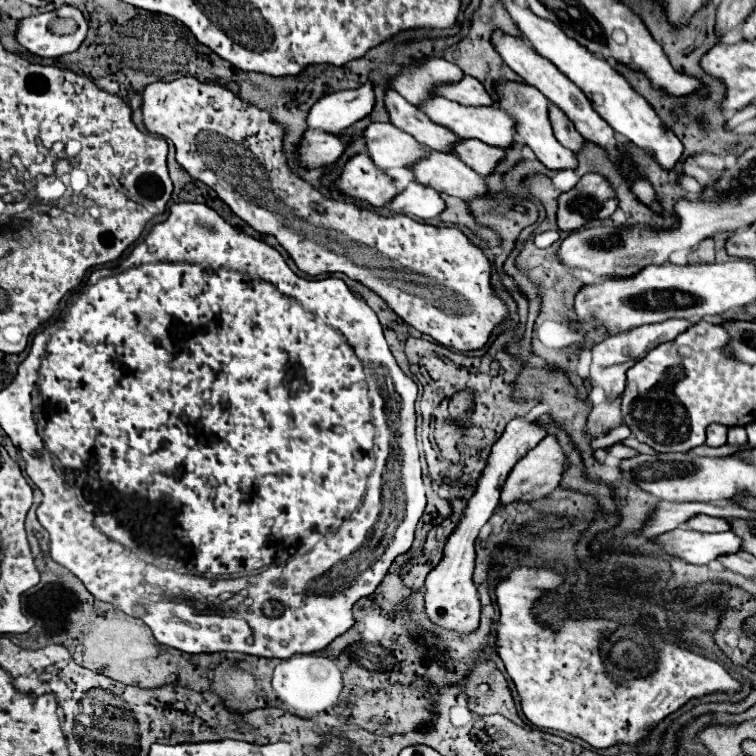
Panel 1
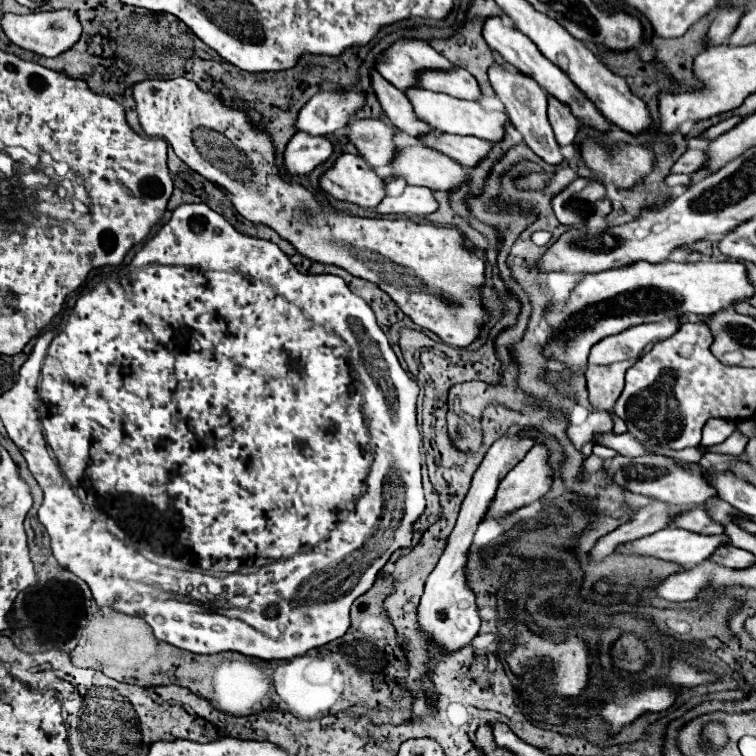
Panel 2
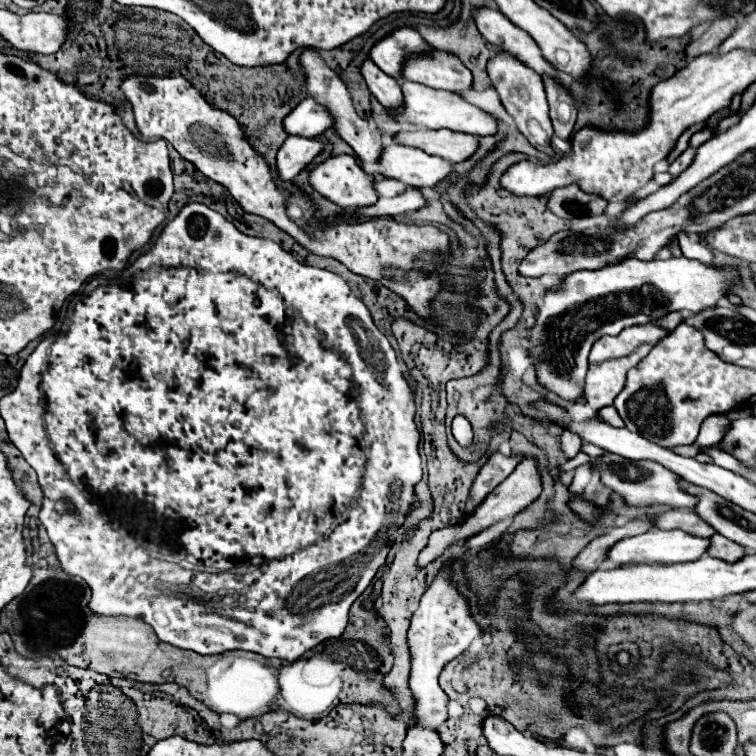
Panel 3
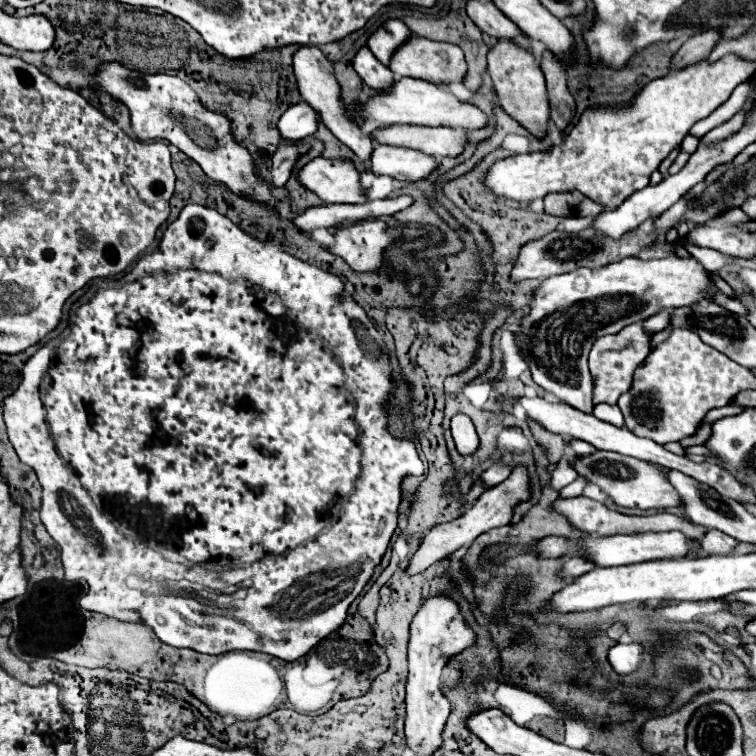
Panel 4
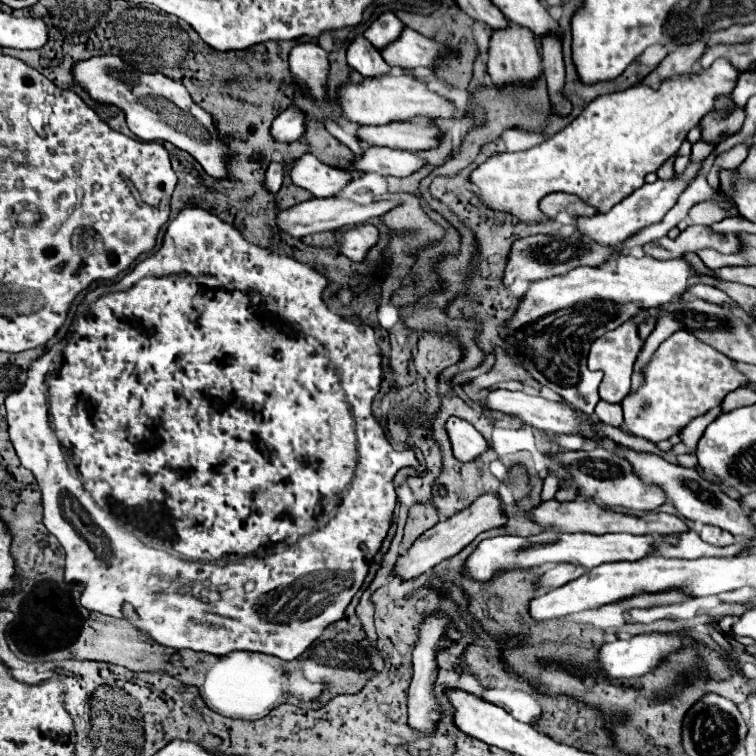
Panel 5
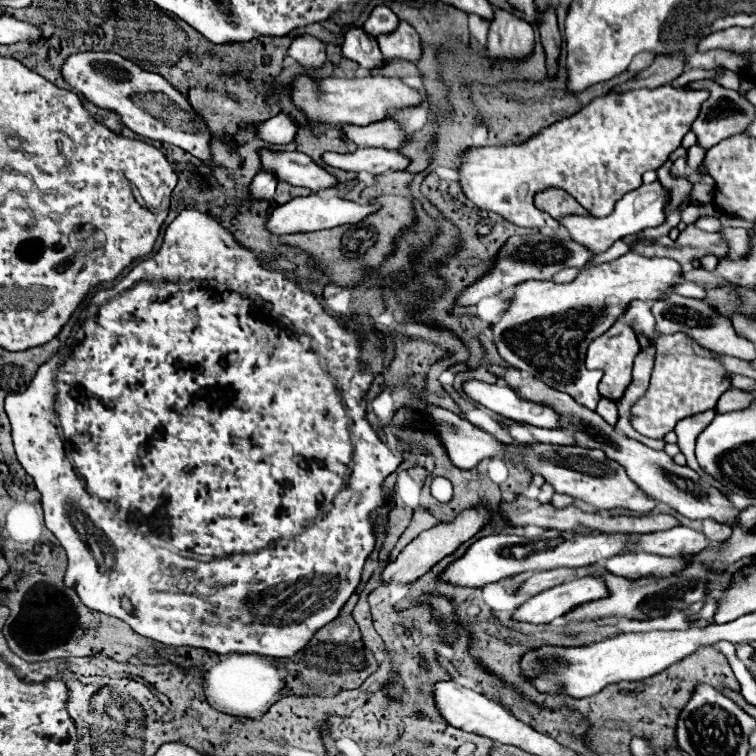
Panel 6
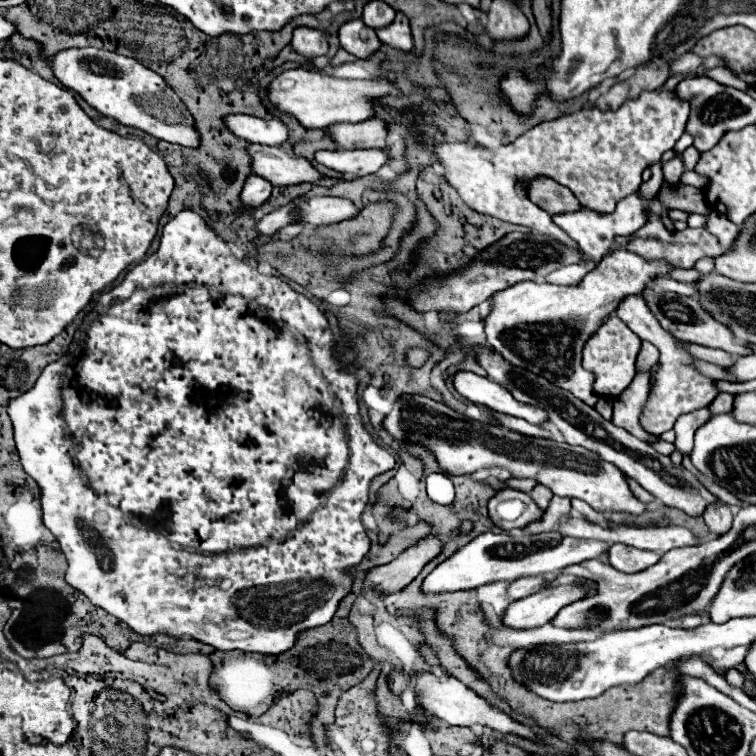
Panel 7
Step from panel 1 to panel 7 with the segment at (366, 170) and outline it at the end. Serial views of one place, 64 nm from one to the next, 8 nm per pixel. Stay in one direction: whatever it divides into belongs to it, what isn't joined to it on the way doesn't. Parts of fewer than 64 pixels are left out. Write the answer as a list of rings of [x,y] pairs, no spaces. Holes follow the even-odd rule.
[[[248,144],[246,152],[252,160],[252,174],[264,176],[272,186],[290,186],[300,182],[316,184],[320,174],[300,156],[290,156],[280,146]]]

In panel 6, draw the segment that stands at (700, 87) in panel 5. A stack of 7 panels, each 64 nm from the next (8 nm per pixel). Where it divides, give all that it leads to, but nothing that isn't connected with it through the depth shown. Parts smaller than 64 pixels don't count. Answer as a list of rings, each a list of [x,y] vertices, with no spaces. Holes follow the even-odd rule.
[[[664,84],[654,90],[642,88],[642,90],[630,90],[622,94],[606,94],[594,98],[580,112],[546,126],[540,134],[534,134],[526,142],[492,146],[492,148],[466,148],[460,154],[462,164],[460,164],[458,184],[464,196],[468,196],[468,200],[472,200],[476,208],[504,216],[504,220],[516,226],[528,226],[544,232],[556,228],[544,226],[544,214],[534,206],[532,198],[538,190],[548,186],[566,190],[582,206],[588,206],[590,214],[608,216],[616,200],[620,200],[620,196],[636,190],[642,184],[642,174],[646,170],[658,170],[668,160],[668,154],[680,146],[684,134],[690,130],[690,124],[694,122],[700,110],[700,104],[706,98],[708,98],[706,90],[672,88],[670,84]]]

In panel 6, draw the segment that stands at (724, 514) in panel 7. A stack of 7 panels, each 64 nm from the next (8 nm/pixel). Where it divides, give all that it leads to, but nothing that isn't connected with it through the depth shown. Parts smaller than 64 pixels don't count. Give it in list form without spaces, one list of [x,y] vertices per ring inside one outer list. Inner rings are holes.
[[[704,520],[704,536],[712,542],[724,542],[732,534],[732,528],[728,524],[716,524],[716,520]]]

